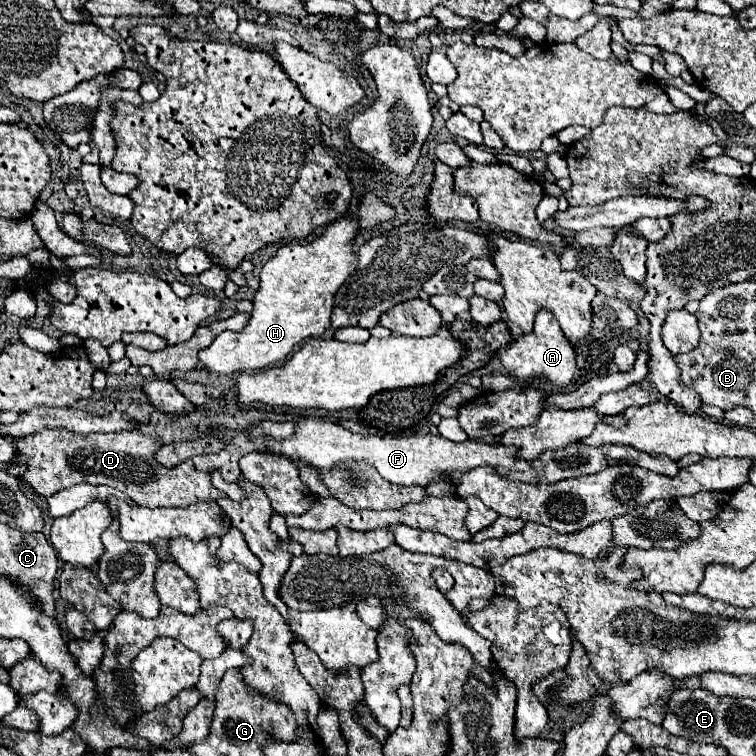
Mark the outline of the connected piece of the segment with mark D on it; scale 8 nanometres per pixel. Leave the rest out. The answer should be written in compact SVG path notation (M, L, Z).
M65 428L45 430L17 440L17 464L27 464L23 480L35 488L37 494L49 498L55 492L75 484L103 484L125 492L131 500L161 504L161 506L191 506L197 500L225 498L211 482L209 472L195 470L187 460L175 468L165 468L155 460L159 444L141 430L121 430L113 434L75 434Z

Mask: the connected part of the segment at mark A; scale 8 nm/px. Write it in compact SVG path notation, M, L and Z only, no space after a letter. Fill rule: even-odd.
M539 312L535 318L535 328L529 334L523 334L513 340L503 352L501 352L501 364L505 366L507 374L521 382L541 380L555 388L567 388L575 374L575 352L573 346L563 336L559 322L551 312Z

